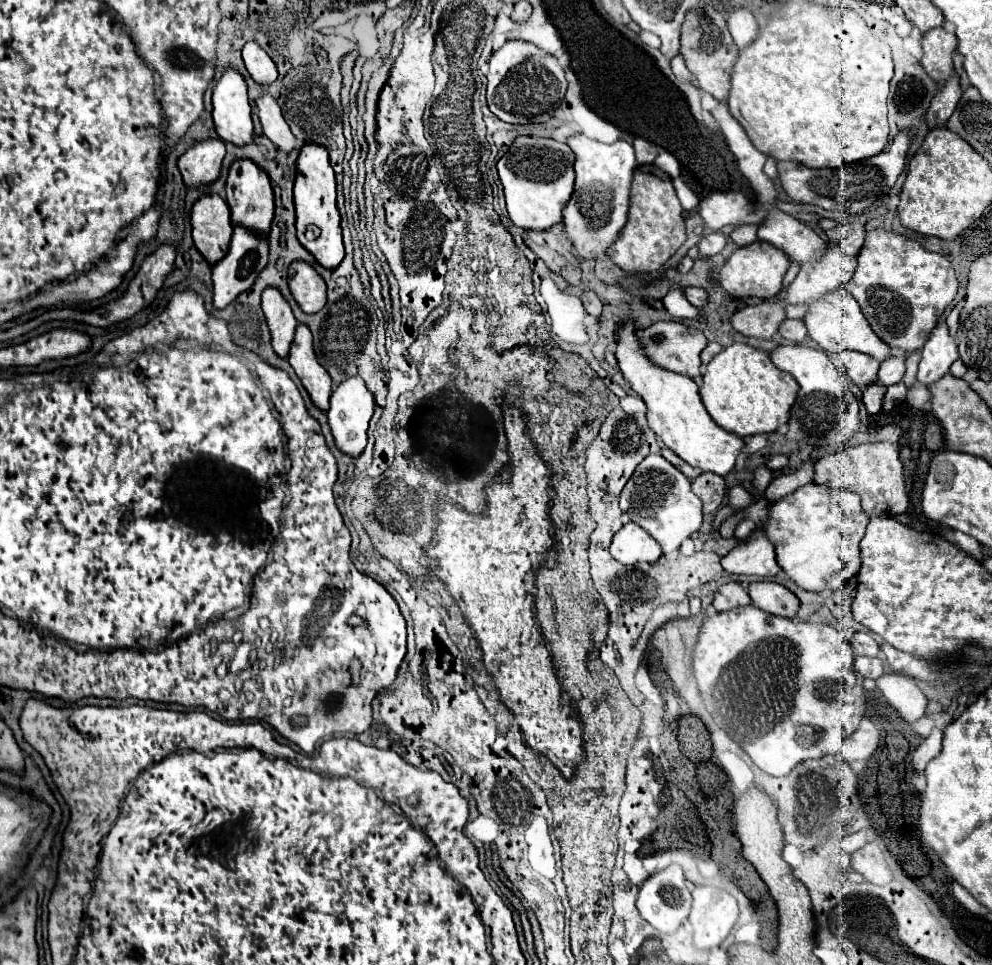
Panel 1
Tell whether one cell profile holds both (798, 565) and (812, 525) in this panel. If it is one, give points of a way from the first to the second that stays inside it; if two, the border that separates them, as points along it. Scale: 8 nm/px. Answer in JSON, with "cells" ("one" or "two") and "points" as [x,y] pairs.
{"cells":"one","points":[[811,545]]}

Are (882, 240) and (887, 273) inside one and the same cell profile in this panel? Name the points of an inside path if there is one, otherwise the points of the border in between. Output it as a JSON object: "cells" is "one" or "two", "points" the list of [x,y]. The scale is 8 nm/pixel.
{"cells":"one","points":[[882,257]]}

